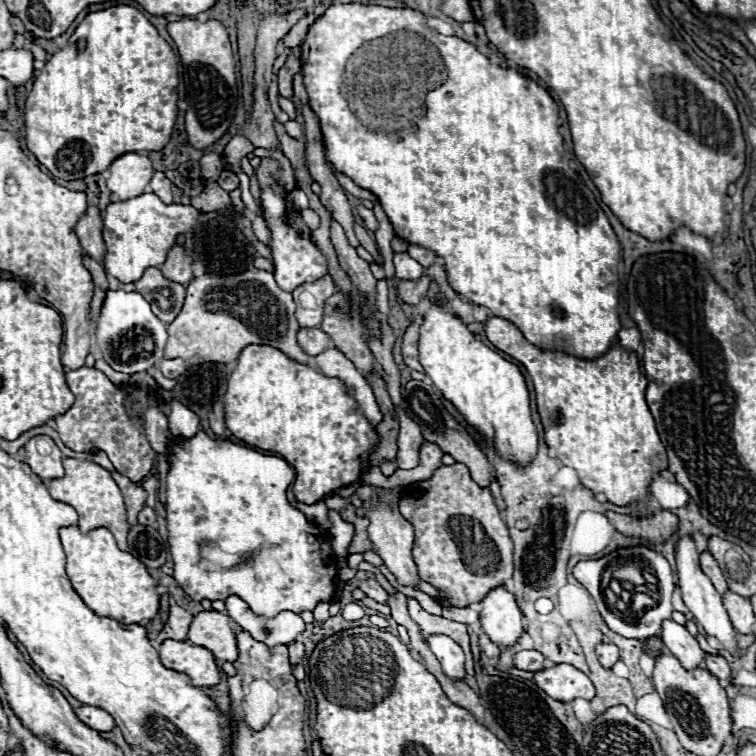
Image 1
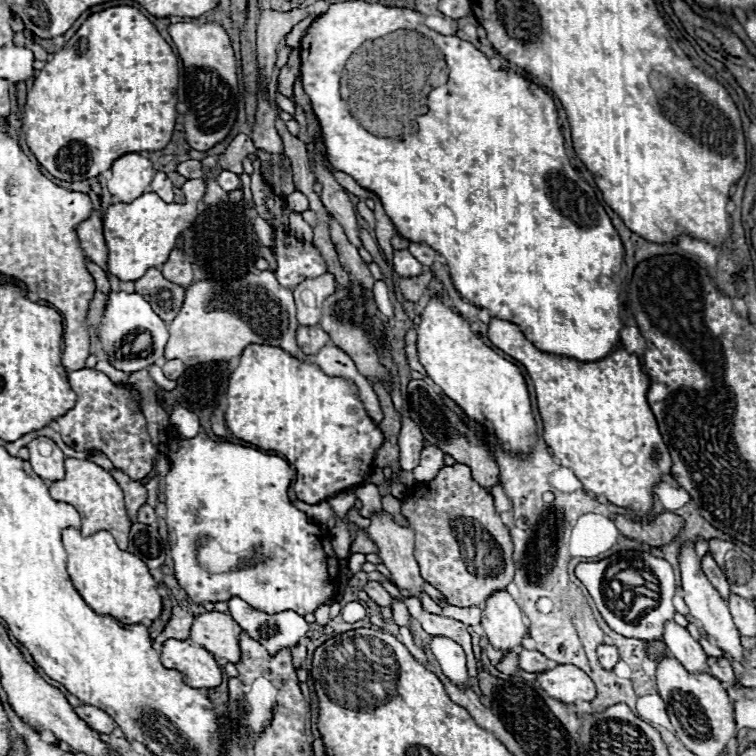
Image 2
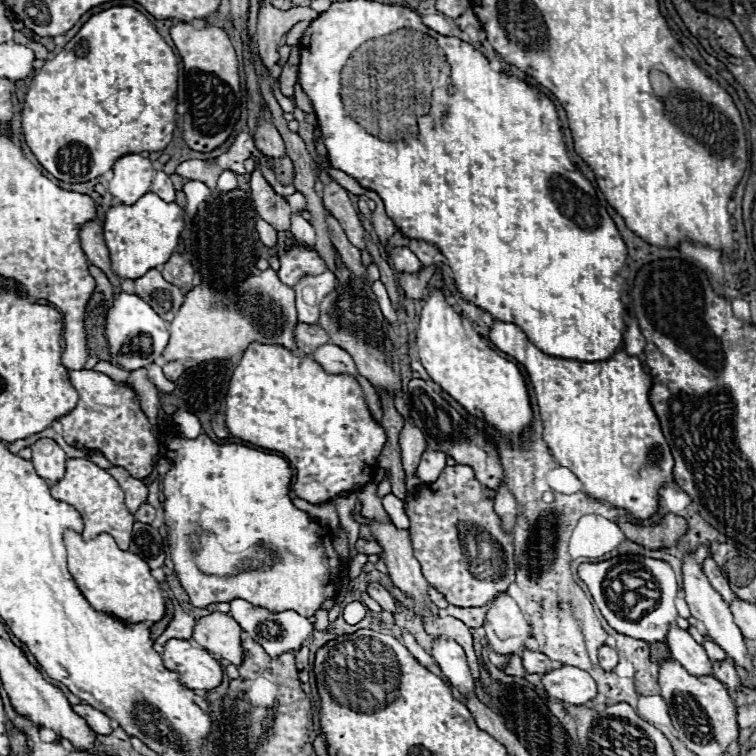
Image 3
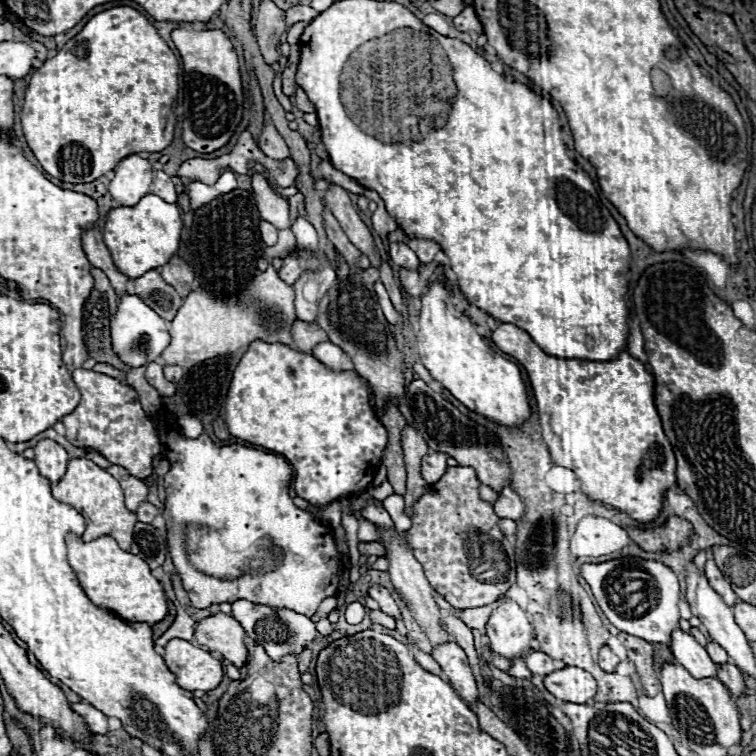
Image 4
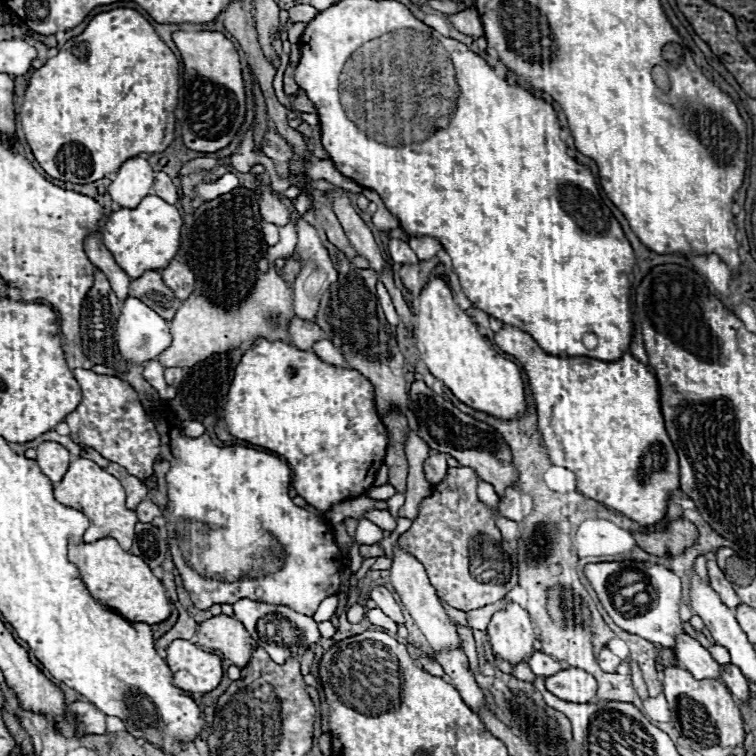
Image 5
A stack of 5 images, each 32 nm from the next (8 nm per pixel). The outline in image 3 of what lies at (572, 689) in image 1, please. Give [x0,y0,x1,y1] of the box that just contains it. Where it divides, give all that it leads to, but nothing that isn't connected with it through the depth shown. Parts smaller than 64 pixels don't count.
[542,666,596,704]

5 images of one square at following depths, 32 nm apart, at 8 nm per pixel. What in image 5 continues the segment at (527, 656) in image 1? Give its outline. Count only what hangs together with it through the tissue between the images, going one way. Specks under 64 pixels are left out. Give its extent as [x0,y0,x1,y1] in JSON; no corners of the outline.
[528,652,562,678]

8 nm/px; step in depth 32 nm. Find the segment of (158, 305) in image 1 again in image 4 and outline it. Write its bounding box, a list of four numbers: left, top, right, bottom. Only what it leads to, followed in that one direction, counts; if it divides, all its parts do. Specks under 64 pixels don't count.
[134,270,184,320]

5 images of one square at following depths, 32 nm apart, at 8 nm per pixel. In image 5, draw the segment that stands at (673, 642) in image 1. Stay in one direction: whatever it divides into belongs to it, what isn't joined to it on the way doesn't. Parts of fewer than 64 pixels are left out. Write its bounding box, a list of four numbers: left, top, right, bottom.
[676,634,722,680]

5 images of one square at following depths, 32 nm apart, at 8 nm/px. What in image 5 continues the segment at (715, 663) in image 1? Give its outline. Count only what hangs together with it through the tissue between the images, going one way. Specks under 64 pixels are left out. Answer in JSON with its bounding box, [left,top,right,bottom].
[722,664,750,702]

